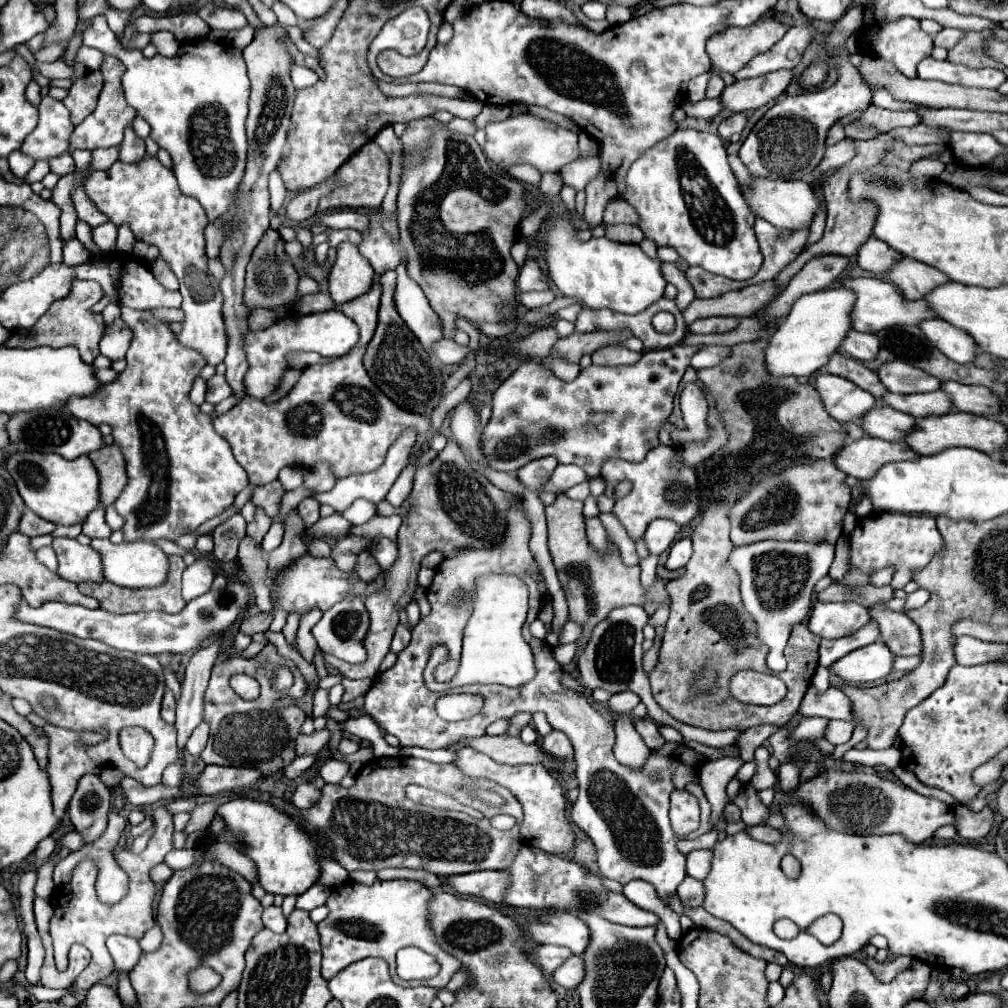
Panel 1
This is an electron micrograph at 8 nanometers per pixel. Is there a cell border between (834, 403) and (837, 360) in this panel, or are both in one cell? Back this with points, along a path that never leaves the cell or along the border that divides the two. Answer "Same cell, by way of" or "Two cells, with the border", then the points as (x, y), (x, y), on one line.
Two cells, with the border (823, 371), (851, 380), (859, 388), (870, 392), (877, 399), (878, 405)

